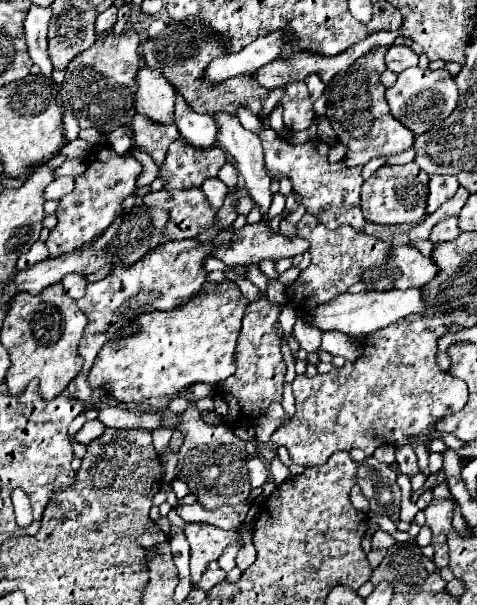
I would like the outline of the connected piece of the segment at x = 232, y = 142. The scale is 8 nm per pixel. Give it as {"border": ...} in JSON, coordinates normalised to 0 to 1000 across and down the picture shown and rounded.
{"border":[[[453,187],[453,190],[449,190],[449,200],[461,207],[457,240],[491,260],[491,266],[499,269],[495,279],[507,286],[507,293],[512,293],[512,299],[516,299],[516,309],[520,309],[524,326],[528,326],[532,336],[545,342],[549,359],[558,359],[558,355],[562,355],[562,345],[566,345],[566,336],[570,336],[570,316],[566,316],[570,296],[562,296],[562,283],[553,283],[553,256],[549,256],[549,236],[545,236],[545,230],[541,230],[541,223],[528,220],[528,217],[516,217],[491,190]]]}

